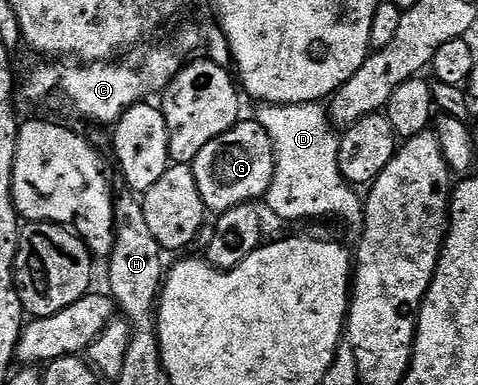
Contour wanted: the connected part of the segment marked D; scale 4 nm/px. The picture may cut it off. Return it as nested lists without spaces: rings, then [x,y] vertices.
[[[322,103],[305,104],[261,104],[255,113],[257,123],[263,126],[272,144],[272,154],[275,158],[275,172],[271,184],[263,197],[264,204],[281,220],[295,222],[323,216],[343,218],[351,226],[353,235],[360,235],[365,226],[364,199],[352,185],[343,178],[339,170],[338,146],[340,139],[329,119],[328,109]]]

